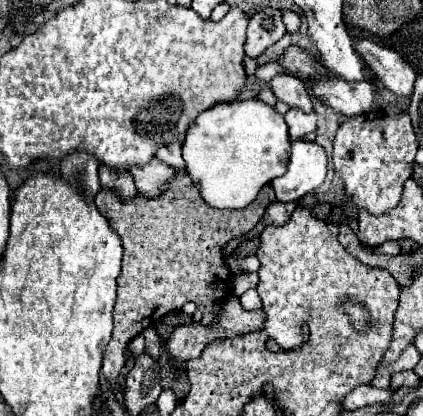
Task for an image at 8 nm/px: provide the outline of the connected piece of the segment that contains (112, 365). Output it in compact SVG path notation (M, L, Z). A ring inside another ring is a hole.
M176 172L158 198L136 194L126 202L112 190L100 188L96 206L110 218L110 224L120 234L124 246L122 272L116 280L116 304L112 312L114 332L104 346L102 360L102 372L110 386L116 386L120 378L128 342L164 314L182 308L184 302L194 302L202 312L204 326L212 326L220 320L222 302L232 294L234 278L222 256L222 246L248 234L274 200L274 190L266 184L258 198L246 208L216 210L204 204L204 198L186 172Z

